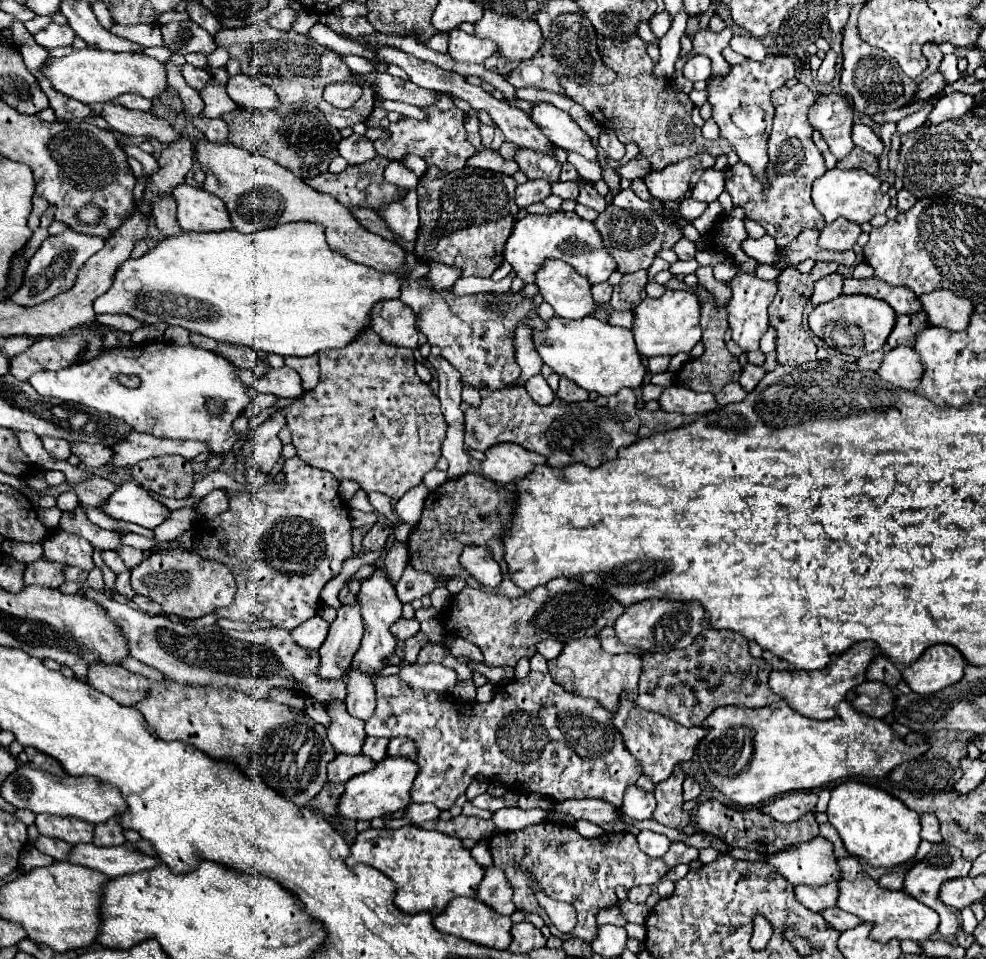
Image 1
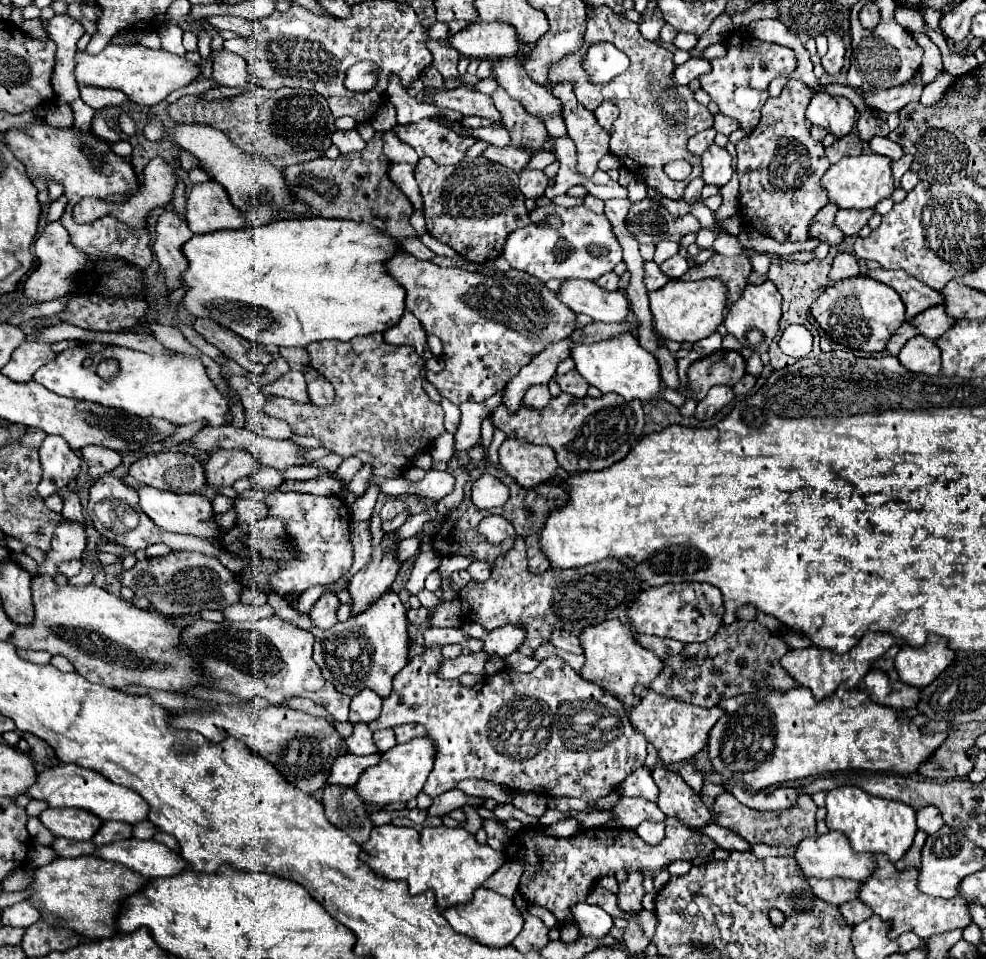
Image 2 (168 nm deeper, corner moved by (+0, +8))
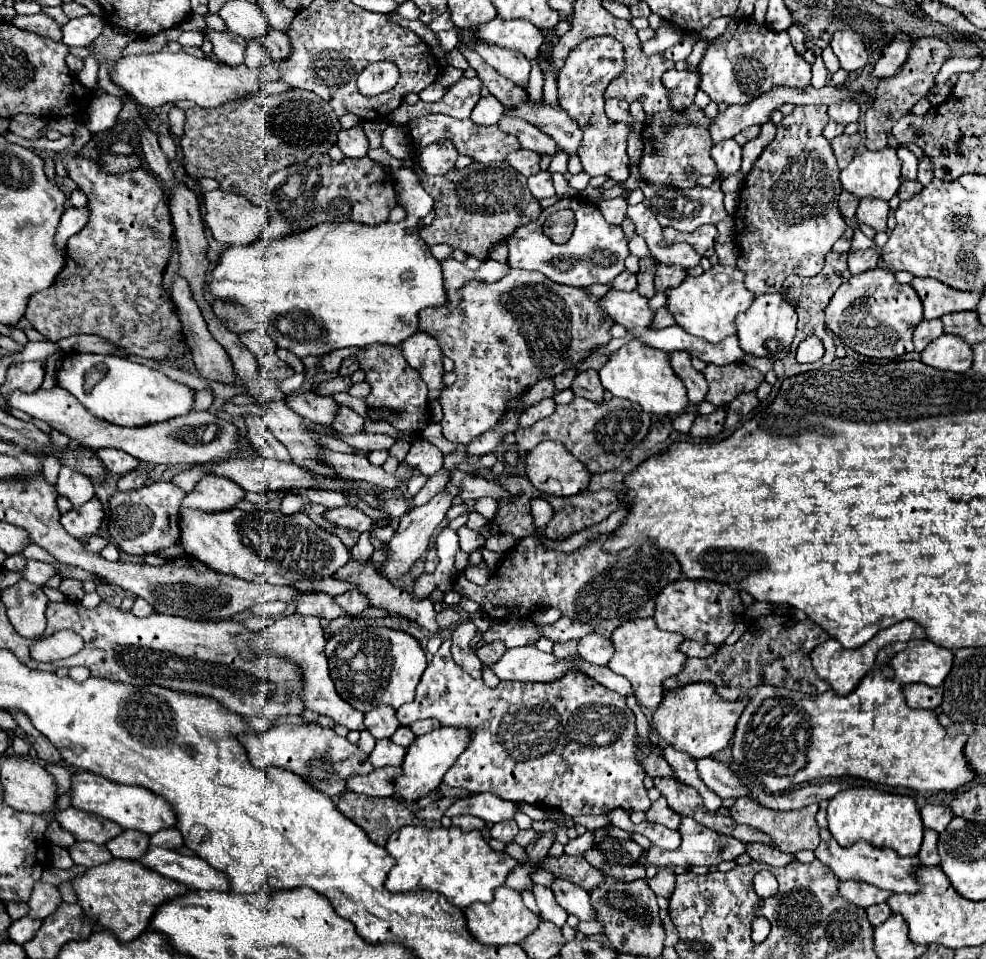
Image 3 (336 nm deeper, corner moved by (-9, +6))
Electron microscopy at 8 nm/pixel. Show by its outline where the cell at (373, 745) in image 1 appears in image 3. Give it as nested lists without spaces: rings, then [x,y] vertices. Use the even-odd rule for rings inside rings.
[[[399,727],[395,731],[395,735],[391,737],[391,741],[397,745],[403,745],[403,747],[409,747],[415,741],[415,733],[409,727]]]

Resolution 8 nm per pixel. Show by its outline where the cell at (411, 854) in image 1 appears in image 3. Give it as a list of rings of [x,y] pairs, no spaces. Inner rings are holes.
[[[421,825],[403,827],[389,837],[385,849],[397,861],[385,881],[389,891],[437,891],[459,909],[465,909],[475,901],[493,901],[493,889],[503,885],[509,871],[517,865],[511,855],[493,851],[479,831],[463,833],[455,825],[449,829],[427,829]]]

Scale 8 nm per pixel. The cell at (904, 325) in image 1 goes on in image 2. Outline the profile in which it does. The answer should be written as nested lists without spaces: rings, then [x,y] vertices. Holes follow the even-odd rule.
[[[934,305],[926,311],[922,311],[920,315],[912,317],[912,319],[906,319],[914,329],[918,329],[920,335],[924,335],[926,339],[936,339],[940,337],[944,331],[948,331],[948,327],[954,325],[954,319],[948,317],[944,313],[944,307],[942,305]]]

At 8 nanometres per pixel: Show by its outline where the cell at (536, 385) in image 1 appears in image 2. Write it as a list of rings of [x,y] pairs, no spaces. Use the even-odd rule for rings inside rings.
[[[532,385],[524,395],[524,403],[530,407],[536,407],[536,409],[542,409],[548,405],[550,397],[552,395],[548,391],[548,385]]]

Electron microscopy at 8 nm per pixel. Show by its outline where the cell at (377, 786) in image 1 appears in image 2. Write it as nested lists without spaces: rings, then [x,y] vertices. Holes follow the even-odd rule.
[[[420,737],[402,745],[394,745],[390,751],[382,753],[380,763],[376,767],[368,767],[360,775],[358,783],[354,785],[354,791],[366,805],[388,805],[396,801],[410,801],[420,793],[430,771],[432,771],[432,743],[428,743],[428,737]]]

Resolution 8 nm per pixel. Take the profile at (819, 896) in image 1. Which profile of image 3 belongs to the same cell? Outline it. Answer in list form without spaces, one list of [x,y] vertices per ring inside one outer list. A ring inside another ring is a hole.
[[[841,881],[841,895],[859,905],[859,907],[869,907],[877,903],[885,903],[889,899],[889,891],[883,891],[875,885],[869,883],[859,883],[859,881]]]

